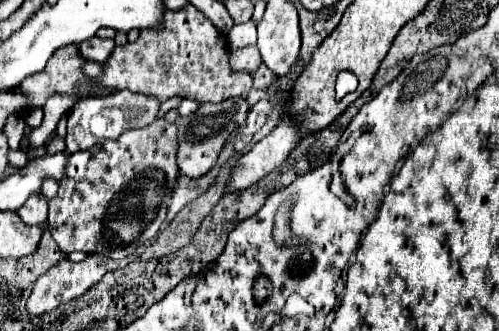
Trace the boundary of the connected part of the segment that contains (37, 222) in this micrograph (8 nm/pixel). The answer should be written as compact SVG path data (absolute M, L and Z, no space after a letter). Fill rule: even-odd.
M32 196L26 200L24 208L18 210L18 216L28 226L42 226L48 220L48 200L44 196Z

